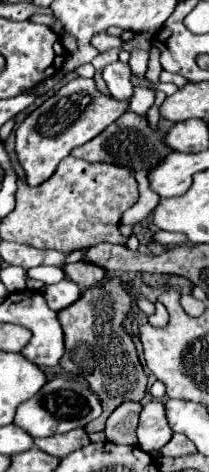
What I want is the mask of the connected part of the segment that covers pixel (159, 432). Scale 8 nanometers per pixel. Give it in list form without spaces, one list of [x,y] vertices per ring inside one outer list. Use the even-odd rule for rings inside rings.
[[[151,400],[143,406],[139,420],[139,448],[145,452],[161,450],[173,436],[167,422],[165,404],[161,400]]]

